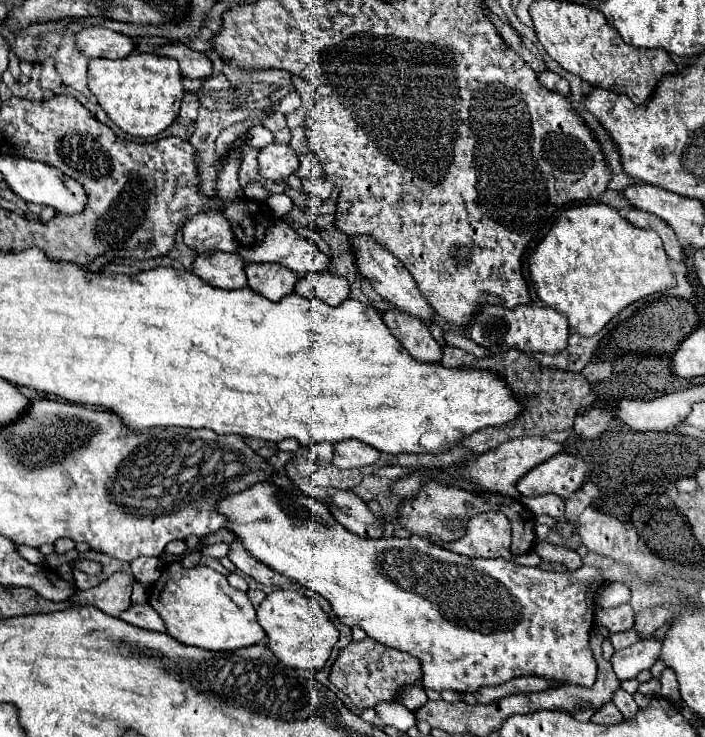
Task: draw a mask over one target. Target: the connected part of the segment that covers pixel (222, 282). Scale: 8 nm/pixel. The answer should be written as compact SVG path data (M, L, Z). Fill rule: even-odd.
M198 253L192 261L192 273L220 289L248 287L244 261L238 253Z

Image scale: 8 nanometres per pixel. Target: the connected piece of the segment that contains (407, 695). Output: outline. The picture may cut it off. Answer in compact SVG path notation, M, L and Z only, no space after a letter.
M406 687L404 693L400 693L398 701L404 707L408 707L410 711L416 711L416 709L420 709L426 703L426 693L424 693L422 687Z

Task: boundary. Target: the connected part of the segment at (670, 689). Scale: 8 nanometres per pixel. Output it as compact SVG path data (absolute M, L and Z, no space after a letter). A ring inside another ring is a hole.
M664 669L660 675L660 683L662 683L662 697L680 705L680 691L678 691L678 681L672 669Z

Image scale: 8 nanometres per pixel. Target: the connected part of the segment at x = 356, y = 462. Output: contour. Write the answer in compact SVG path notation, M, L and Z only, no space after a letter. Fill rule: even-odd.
M350 439L350 441L340 441L334 445L332 463L340 469L354 469L354 467L372 465L374 461L378 461L378 457L380 453L374 447Z

